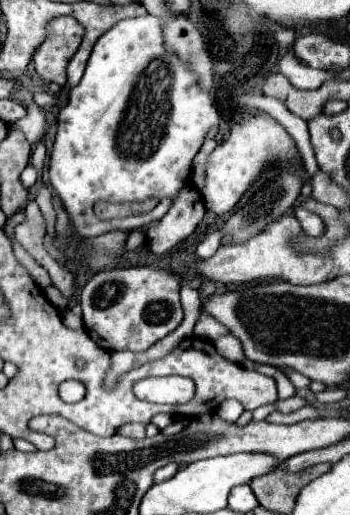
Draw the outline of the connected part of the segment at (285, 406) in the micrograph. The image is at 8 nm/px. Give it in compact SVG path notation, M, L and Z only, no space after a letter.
M293 396L293 398L287 398L287 400L277 400L277 402L275 402L275 410L279 410L279 412L295 412L295 410L303 408L305 404L307 404L307 402L305 402L303 398Z

